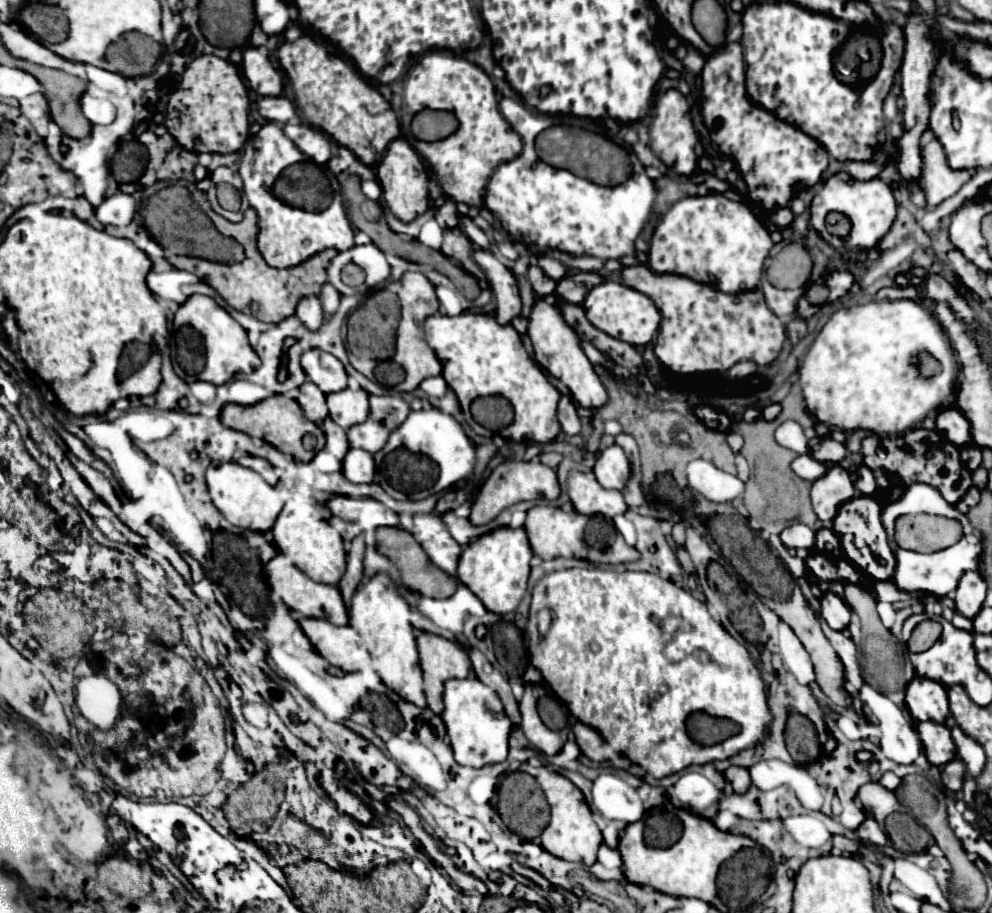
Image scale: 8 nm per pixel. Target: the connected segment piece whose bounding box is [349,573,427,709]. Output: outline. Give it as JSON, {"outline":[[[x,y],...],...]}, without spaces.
{"outline":[[[377,573],[373,579],[365,579],[359,585],[349,611],[349,625],[365,639],[369,647],[369,655],[373,657],[375,671],[379,673],[381,681],[393,689],[401,699],[425,707],[425,693],[423,693],[423,677],[417,657],[417,645],[413,635],[413,625],[409,621],[411,609],[407,601],[395,591],[391,579],[385,573]]]}

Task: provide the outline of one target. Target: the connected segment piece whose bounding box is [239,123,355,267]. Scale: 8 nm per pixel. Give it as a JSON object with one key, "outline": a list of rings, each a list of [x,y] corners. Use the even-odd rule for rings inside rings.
{"outline":[[[265,123],[259,133],[251,135],[247,145],[243,147],[243,159],[239,165],[239,175],[243,179],[243,191],[249,199],[249,205],[257,211],[259,217],[259,251],[271,267],[293,267],[307,259],[309,247],[335,247],[337,251],[345,251],[353,247],[353,231],[343,207],[341,195],[319,213],[307,213],[297,207],[283,205],[275,195],[271,195],[273,181],[279,173],[293,163],[307,159],[299,149],[295,149],[293,141],[285,137],[277,123]]]}

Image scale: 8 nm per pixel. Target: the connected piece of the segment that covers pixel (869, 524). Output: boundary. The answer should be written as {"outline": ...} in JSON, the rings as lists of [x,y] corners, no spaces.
{"outline":[[[855,497],[839,507],[839,513],[833,519],[833,531],[839,537],[841,549],[847,555],[849,561],[859,565],[865,573],[869,573],[877,581],[891,579],[891,573],[895,571],[895,557],[887,543],[887,533],[881,525],[881,507],[871,497]]]}

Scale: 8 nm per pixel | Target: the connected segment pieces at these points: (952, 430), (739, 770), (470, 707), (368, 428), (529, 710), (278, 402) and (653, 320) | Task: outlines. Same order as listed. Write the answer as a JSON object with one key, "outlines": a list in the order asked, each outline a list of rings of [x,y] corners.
{"outlines":[[[[955,407],[943,409],[937,415],[937,431],[957,447],[971,443],[971,425],[963,417],[963,413]]],[[[729,767],[725,771],[725,779],[733,785],[735,793],[745,793],[751,785],[751,775],[745,767]]],[[[477,677],[449,679],[443,691],[445,709],[441,719],[447,725],[447,735],[451,739],[451,749],[455,761],[465,767],[485,767],[491,763],[501,763],[507,759],[507,737],[511,731],[511,721],[503,711],[497,693],[481,683]]],[[[397,392],[369,395],[369,403],[371,403],[371,411],[367,421],[353,425],[347,431],[347,439],[351,447],[377,453],[387,443],[391,429],[395,429],[395,425],[401,425],[411,409]]],[[[527,685],[525,687],[525,695],[519,703],[519,711],[521,711],[521,729],[525,733],[525,737],[545,755],[557,755],[565,741],[567,741],[567,731],[551,731],[543,725],[539,713],[537,713],[537,699],[545,693],[543,685]]],[[[271,395],[255,405],[225,405],[223,411],[221,411],[221,421],[225,427],[231,427],[231,429],[237,429],[241,433],[247,433],[251,437],[259,437],[259,439],[265,439],[267,443],[271,443],[273,447],[277,447],[279,451],[283,453],[289,453],[293,455],[295,459],[299,461],[311,461],[313,459],[313,451],[307,451],[303,445],[301,445],[301,439],[305,433],[315,433],[319,431],[319,427],[315,423],[311,423],[297,401],[293,399],[287,399],[285,395]]],[[[603,281],[595,287],[589,289],[585,301],[583,301],[583,309],[587,313],[587,319],[601,331],[605,331],[607,335],[615,337],[615,339],[621,339],[621,341],[627,341],[631,345],[647,345],[653,335],[657,333],[659,329],[659,311],[655,309],[653,301],[631,289],[631,287],[625,287],[623,283],[617,283],[617,281]]]]}

